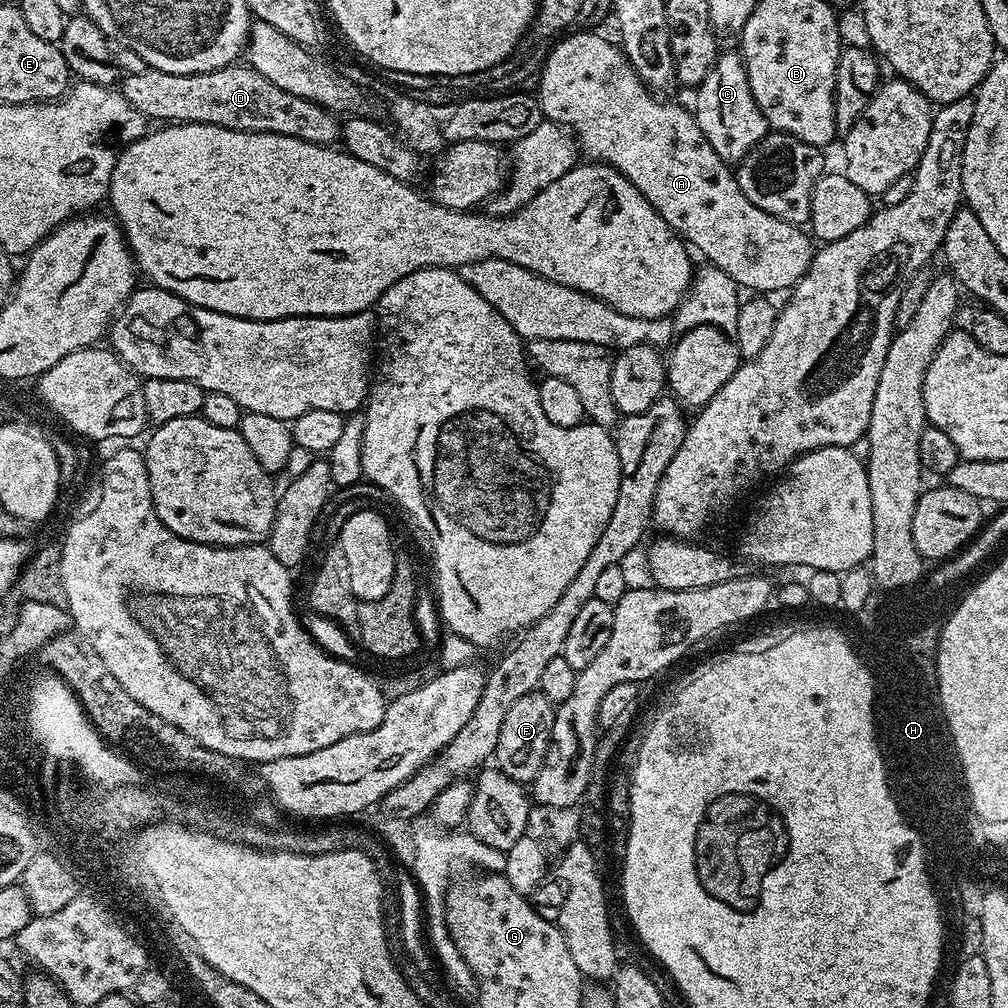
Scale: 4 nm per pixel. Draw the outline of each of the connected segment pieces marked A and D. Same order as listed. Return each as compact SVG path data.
M590 30L590 31L594 31L594 32L576 32L576 31L573 31L571 34L568 34L568 35L573 34L573 36L565 35L563 37L563 39L565 38L565 40L562 41L561 44L558 45L557 48L554 49L553 52L549 54L548 61L545 62L544 66L542 64L542 67L539 69L538 77L540 76L540 92L538 91L538 99L540 101L541 110L543 112L543 119L545 121L548 121L548 122L551 122L551 123L554 123L554 124L563 124L565 128L567 128L567 129L571 130L573 133L575 133L575 135L578 137L579 151L581 153L583 153L583 155L584 155L584 152L585 152L585 154L588 155L588 156L585 156L585 157L587 157L587 159L589 161L599 162L601 164L610 164L610 165L612 165L612 167L617 168L617 170L619 170L620 173L622 175L624 175L625 180L630 181L633 188L637 188L637 190L641 194L643 194L643 196L646 199L648 199L649 202L652 203L653 206L655 206L655 208L658 210L658 214L660 215L660 217L662 217L662 219L665 220L665 222L668 223L669 228L672 228L673 230L675 230L677 236L679 236L679 237L683 238L685 241L687 241L687 243L689 245L691 245L691 247L693 249L695 249L695 251L696 251L696 248L697 248L697 250L700 251L701 254L705 256L703 259L705 261L707 261L707 263L714 265L714 267L716 267L718 270L722 270L723 272L735 269L735 267L734 267L735 264L740 264L740 276L739 276L739 272L738 272L738 284L739 284L739 287L741 289L753 288L751 291L753 293L756 293L756 294L772 294L772 293L768 293L768 292L780 292L780 291L783 290L783 288L788 288L787 290L795 289L796 285L799 284L800 279L802 279L803 276L806 275L806 273L808 272L809 266L812 265L812 257L814 255L814 247L812 248L812 244L814 245L813 237L811 235L809 235L809 233L807 231L805 231L805 229L803 227L791 224L790 222L782 222L782 218L774 218L774 214L766 214L766 210L758 210L758 206L754 206L754 202L750 202L750 198L746 198L746 194L742 194L742 190L738 186L738 182L736 181L733 169L731 167L729 167L729 165L725 162L725 160L723 160L722 158L718 158L718 154L714 150L714 146L710 146L710 142L706 142L706 134L702 134L702 130L698 126L698 122L696 121L695 115L693 115L693 113L691 111L689 111L689 109L688 109L688 112L687 112L687 110L684 109L683 106L680 105L680 104L670 104L670 105L664 104L664 105L661 106L661 108L616 108L616 103L619 102L620 95L622 95L623 92L624 92L624 87L626 87L627 84L631 82L631 80L634 80L634 73L633 73L633 70L632 70L632 66L631 66L631 64L629 64L628 59L626 57L624 57L623 51L621 51L621 49L619 47L617 47L617 45L615 43L613 43L613 41L612 41L612 44L613 44L612 45L611 42L608 41L606 37L599 36L599 34L596 33L598 31L596 31L596 30Z
M244 62L227 64L225 68L202 74L170 74L148 67L142 74L125 75L119 81L118 91L149 121L213 124L243 132L273 132L329 146L340 140L342 124L331 108L298 98L298 94L290 94L282 90L282 86L274 86L270 78L262 78L262 74Z

